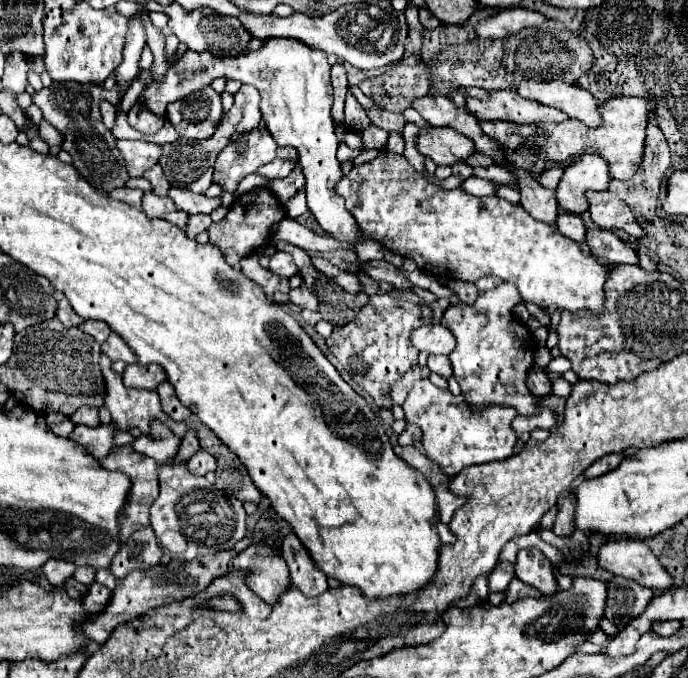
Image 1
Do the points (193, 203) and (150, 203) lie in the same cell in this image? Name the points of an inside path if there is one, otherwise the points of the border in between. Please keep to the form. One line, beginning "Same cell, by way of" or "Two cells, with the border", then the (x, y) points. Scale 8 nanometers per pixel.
Two cells, with the border (169, 195), (169, 197), (171, 197), (171, 199), (175, 202), (175, 207), (178, 210), (184, 211), (186, 214), (189, 215)

